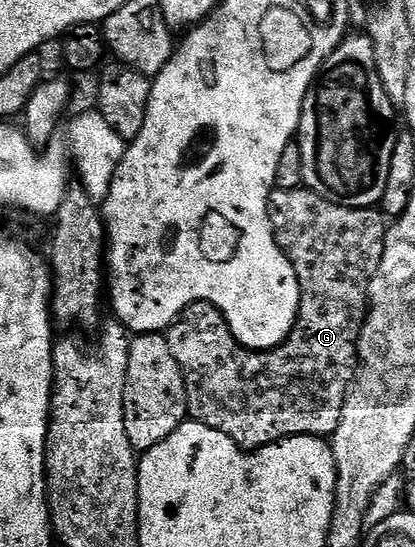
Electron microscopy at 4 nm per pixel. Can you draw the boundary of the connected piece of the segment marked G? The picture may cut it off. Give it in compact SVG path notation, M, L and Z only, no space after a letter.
M309 189L297 191L279 191L270 193L270 224L274 230L276 241L280 249L290 258L296 269L296 277L300 281L300 305L298 306L298 319L291 329L289 337L270 351L250 351L247 347L241 347L234 340L234 334L230 332L230 326L226 318L218 312L210 303L194 303L191 307L185 307L181 315L175 319L174 324L165 332L168 345L172 349L172 357L176 359L182 370L182 376L186 382L186 406L188 415L195 423L203 423L236 441L236 445L247 452L257 451L259 447L267 447L269 443L278 443L293 435L316 435L319 437L333 436L334 430L340 425L340 417L344 409L346 395L350 392L350 384L354 382L354 373L358 365L358 338L362 332L362 325L366 322L368 300L370 297L370 282L378 268L380 257L384 253L384 237L386 236L387 220L378 209L368 207L341 207L339 203L328 201Z

